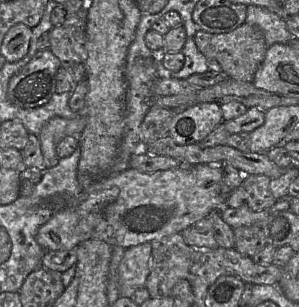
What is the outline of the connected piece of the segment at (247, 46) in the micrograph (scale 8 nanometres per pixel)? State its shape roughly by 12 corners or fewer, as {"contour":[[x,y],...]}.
{"contour":[[246,22],[194,40],[226,78],[253,81],[268,48]]}

